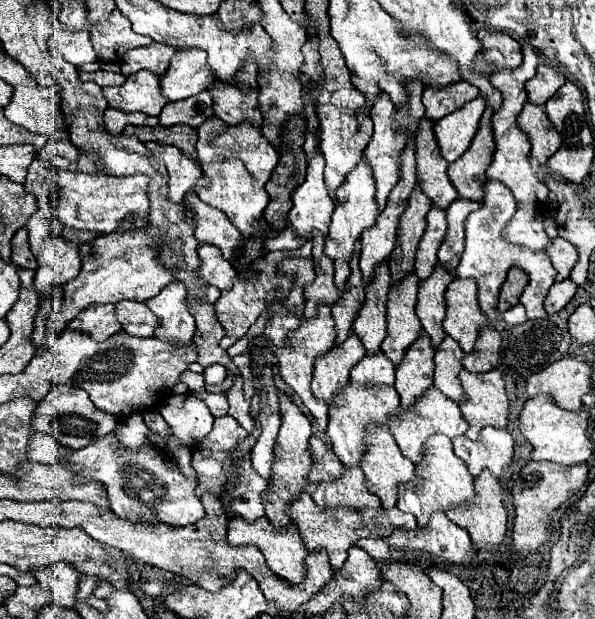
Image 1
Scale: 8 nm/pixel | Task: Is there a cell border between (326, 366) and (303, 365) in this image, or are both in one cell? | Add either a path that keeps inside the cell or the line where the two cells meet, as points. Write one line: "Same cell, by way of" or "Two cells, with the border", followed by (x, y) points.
Two cells, with the border (328, 406), (325, 401), (314, 398), (314, 395), (311, 393), (310, 384), (316, 360), (326, 355), (334, 346)

